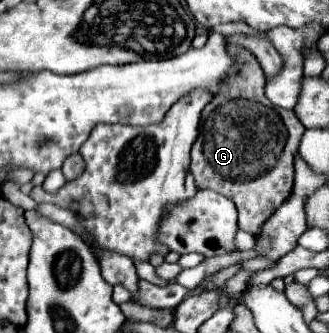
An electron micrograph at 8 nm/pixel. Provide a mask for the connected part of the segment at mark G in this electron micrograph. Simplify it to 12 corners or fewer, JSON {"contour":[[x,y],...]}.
{"contour":[[241,71],[201,113],[199,189],[231,199],[257,229],[293,191],[305,127]]}

